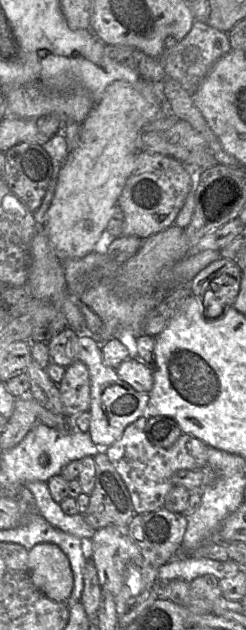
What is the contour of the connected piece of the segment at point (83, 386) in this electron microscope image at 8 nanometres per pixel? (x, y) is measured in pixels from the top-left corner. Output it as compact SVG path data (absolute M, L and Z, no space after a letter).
M75 360L58 385L65 416L78 416L90 408L90 378L84 363Z

